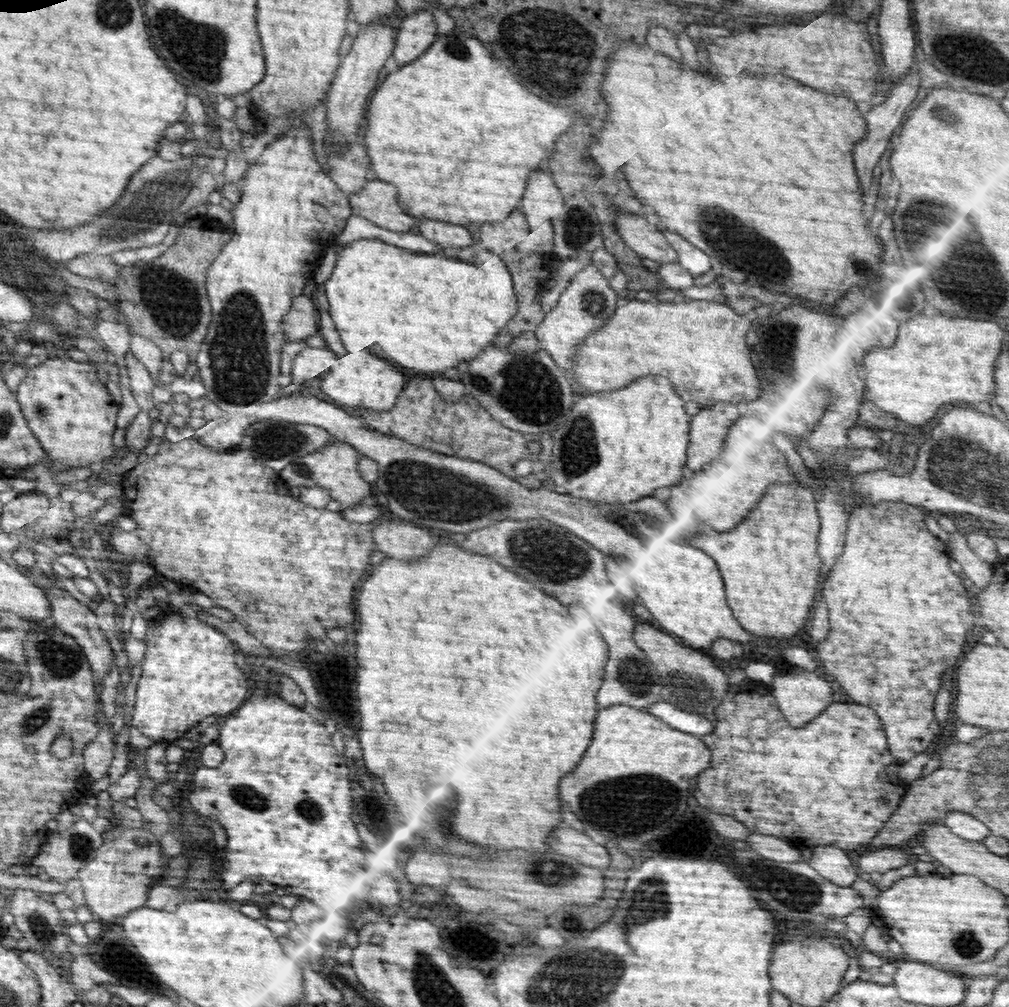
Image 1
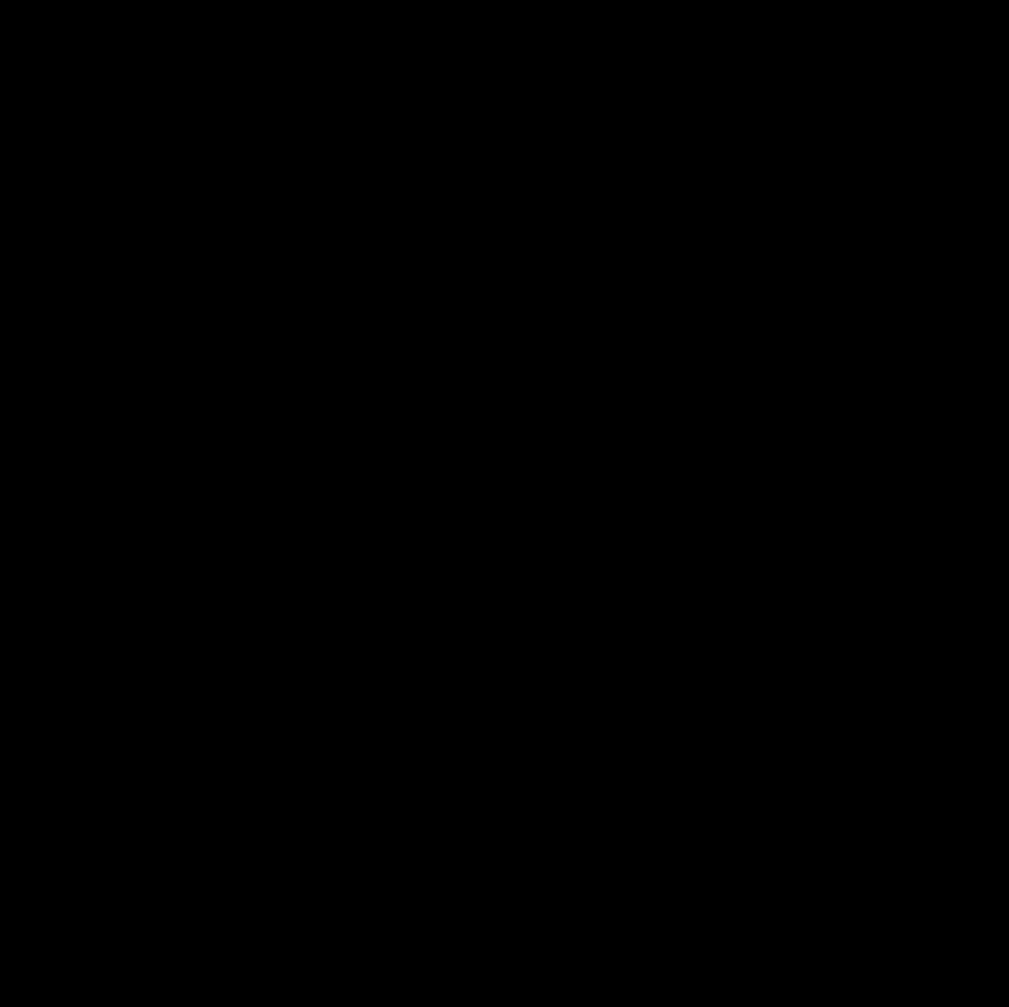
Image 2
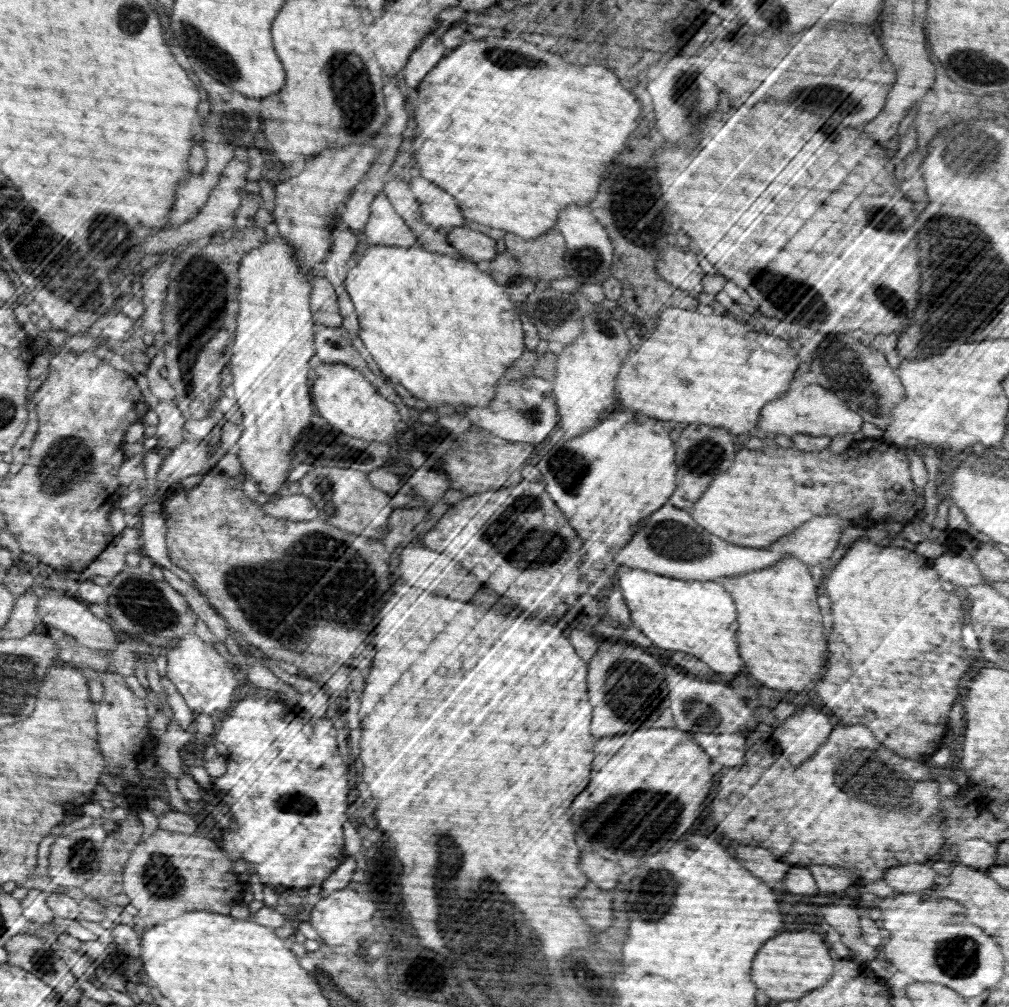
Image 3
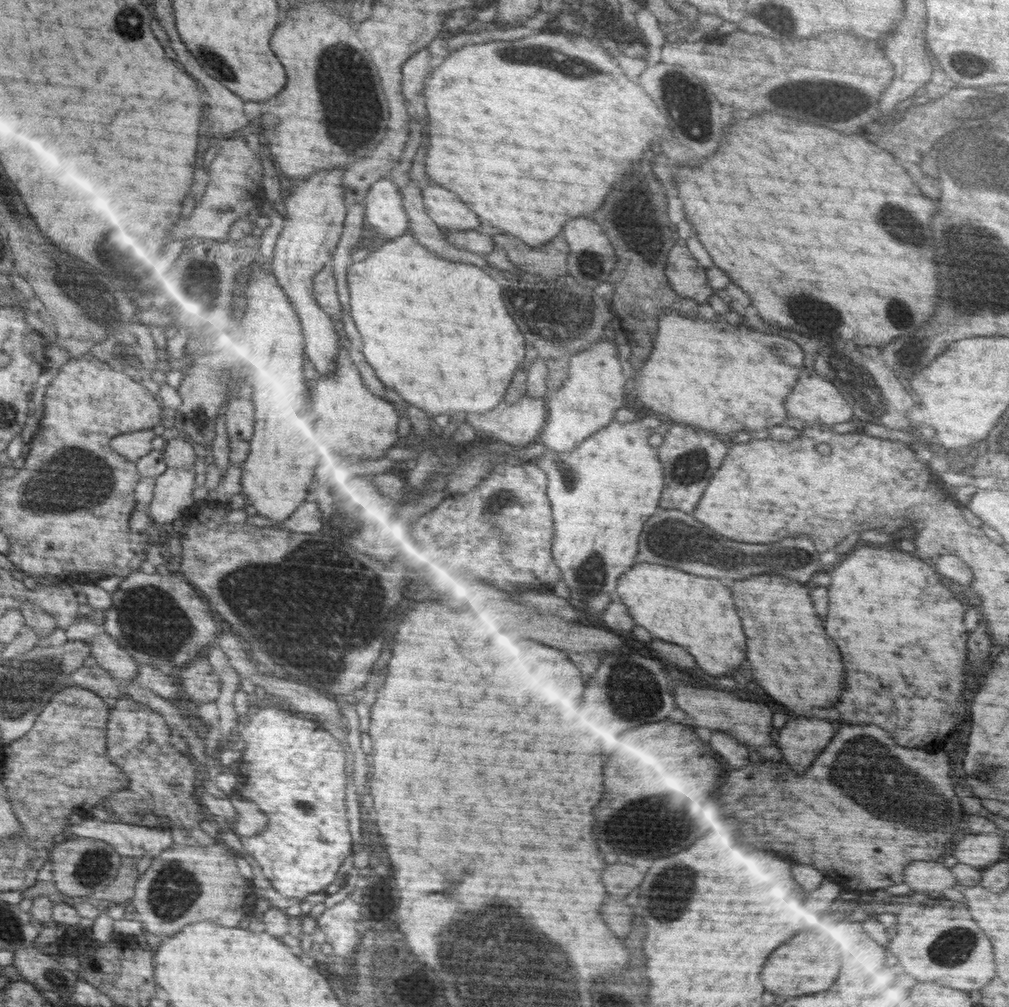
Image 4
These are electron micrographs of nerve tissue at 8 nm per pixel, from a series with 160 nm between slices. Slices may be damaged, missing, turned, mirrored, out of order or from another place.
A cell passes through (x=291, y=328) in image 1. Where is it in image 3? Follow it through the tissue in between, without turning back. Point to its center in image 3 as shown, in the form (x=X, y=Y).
(x=325, y=306)

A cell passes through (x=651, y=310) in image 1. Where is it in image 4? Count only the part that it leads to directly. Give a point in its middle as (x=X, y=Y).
(x=703, y=374)

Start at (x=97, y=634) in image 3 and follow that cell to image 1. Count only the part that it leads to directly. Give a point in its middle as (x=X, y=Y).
(x=4, y=588)

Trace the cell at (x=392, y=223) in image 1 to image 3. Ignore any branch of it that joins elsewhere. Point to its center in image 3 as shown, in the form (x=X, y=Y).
(x=439, y=209)

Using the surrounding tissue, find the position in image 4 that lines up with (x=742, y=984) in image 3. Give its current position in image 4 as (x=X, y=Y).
(x=748, y=990)

